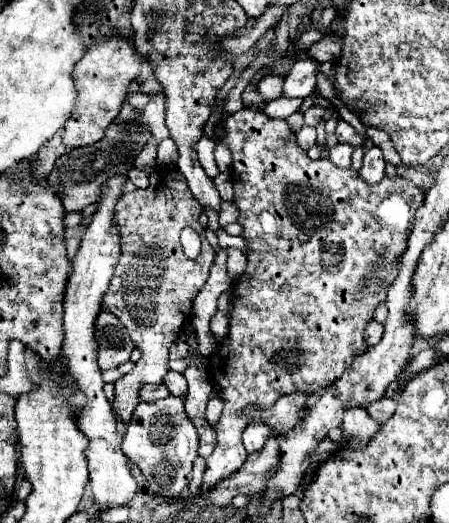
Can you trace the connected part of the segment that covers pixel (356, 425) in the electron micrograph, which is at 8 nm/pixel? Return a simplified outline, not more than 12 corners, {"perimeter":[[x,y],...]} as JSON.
{"perimeter":[[348,407],[344,443],[364,447],[380,429],[364,407]]}

